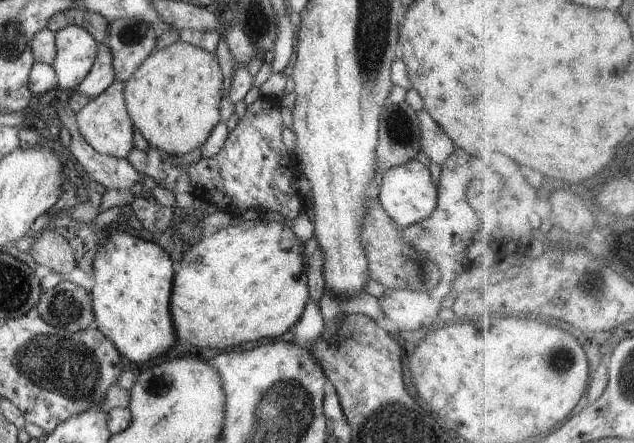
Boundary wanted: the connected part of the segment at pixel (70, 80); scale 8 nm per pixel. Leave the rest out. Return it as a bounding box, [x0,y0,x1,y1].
[52,26,98,88]

